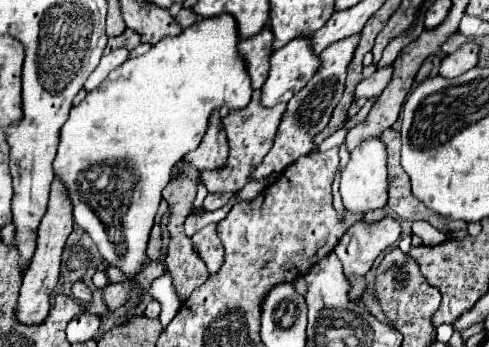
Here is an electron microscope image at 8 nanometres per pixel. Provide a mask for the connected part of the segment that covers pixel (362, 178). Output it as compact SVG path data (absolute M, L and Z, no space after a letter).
M370 138L360 144L352 154L350 162L340 178L340 194L342 204L348 212L366 214L368 210L384 208L388 202L388 178L386 178L386 150L380 138Z

